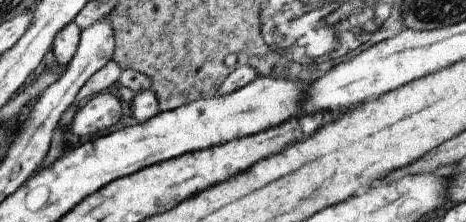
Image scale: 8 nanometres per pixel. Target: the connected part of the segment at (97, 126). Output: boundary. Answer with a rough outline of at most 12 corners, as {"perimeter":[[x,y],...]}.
{"perimeter":[[100,94],[76,111],[68,129],[80,136],[108,130],[120,99]]}

